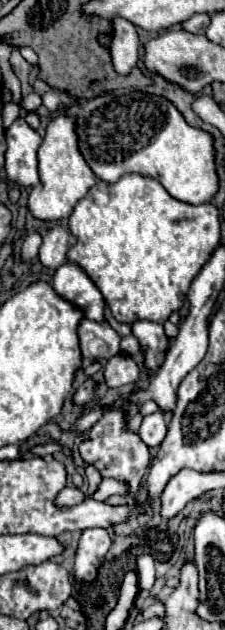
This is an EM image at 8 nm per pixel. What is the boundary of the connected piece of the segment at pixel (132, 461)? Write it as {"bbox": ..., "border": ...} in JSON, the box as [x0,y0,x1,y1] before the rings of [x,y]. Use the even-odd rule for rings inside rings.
{"bbox":[79,410,149,494],"border":[[[109,410],[93,428],[89,434],[89,440],[85,440],[79,446],[79,452],[83,460],[91,466],[95,466],[103,478],[117,478],[117,480],[127,480],[131,490],[129,494],[137,494],[143,476],[149,470],[149,448],[143,444],[143,440],[127,430],[125,424],[125,414],[121,410]]]}

